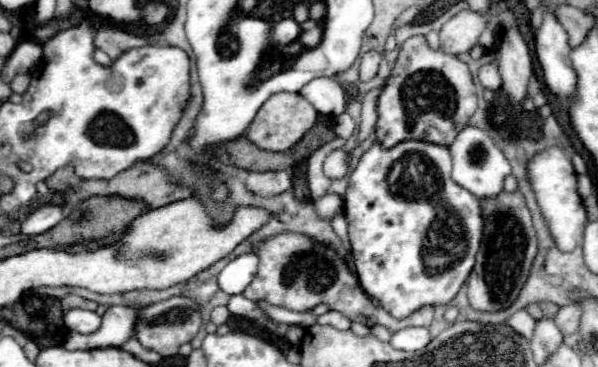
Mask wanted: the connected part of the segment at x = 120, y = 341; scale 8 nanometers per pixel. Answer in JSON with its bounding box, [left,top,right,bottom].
[64,306,140,350]

